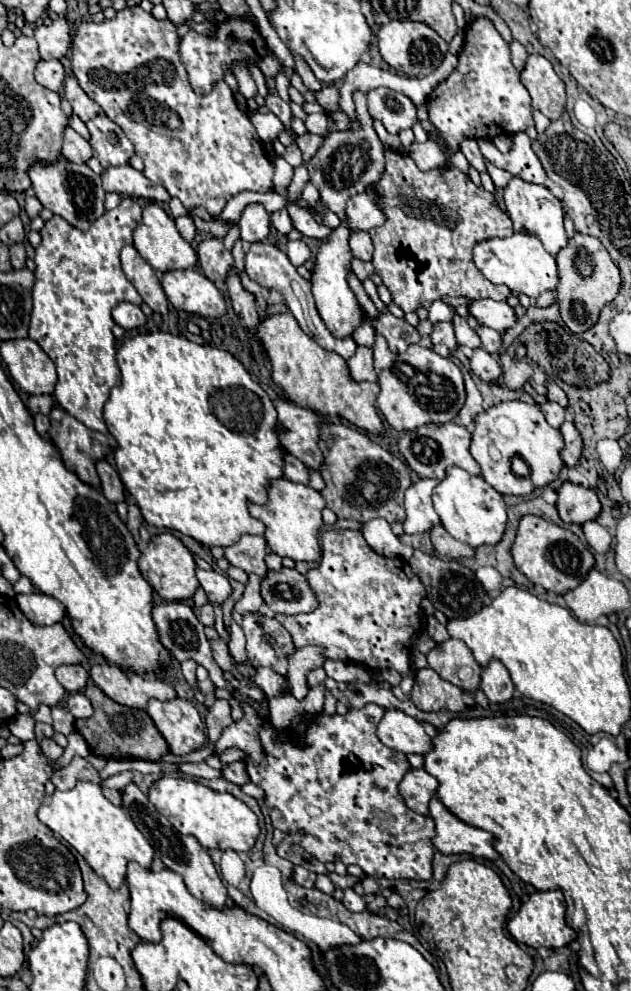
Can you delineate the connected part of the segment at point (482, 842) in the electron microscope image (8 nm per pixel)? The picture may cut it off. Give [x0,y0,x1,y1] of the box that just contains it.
[430,796,500,860]

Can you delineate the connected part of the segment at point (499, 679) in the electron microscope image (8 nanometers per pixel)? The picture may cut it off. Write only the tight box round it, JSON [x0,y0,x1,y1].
[482,660,514,704]

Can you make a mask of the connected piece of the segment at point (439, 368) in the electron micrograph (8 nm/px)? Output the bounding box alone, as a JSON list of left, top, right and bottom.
[372,334,466,432]

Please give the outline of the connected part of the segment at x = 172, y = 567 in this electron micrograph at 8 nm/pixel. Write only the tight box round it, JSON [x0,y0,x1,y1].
[138,532,200,600]

